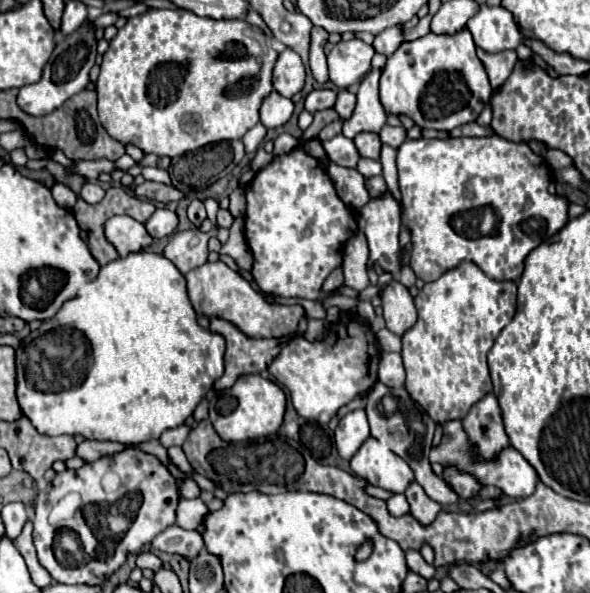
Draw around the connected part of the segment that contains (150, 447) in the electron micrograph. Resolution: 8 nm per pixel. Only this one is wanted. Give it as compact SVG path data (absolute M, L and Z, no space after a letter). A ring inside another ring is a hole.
M153 439L151 441L133 444L132 446L155 455L160 461L163 461L163 465L167 466L168 464L168 455L167 455L167 449L163 447L158 439Z

